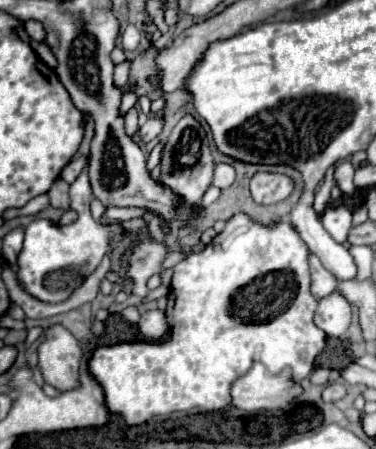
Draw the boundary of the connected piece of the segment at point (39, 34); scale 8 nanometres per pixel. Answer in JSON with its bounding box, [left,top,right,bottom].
[26,20,46,42]

